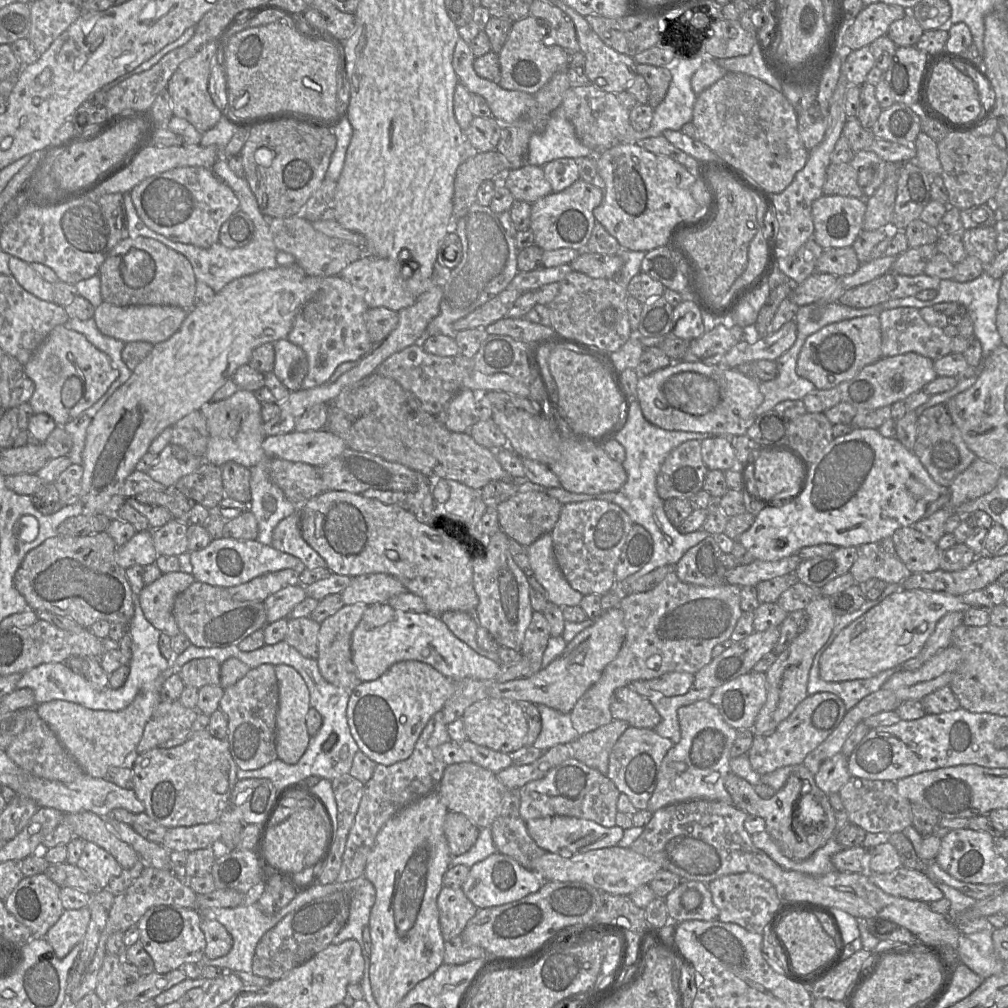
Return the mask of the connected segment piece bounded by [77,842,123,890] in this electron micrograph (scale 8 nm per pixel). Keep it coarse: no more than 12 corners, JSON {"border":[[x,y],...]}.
{"border":[[85,843],[77,867],[99,890],[123,871],[110,853]]}

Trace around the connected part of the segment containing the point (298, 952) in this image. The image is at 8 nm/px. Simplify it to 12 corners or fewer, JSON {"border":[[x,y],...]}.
{"border":[[352,891],[289,912],[258,942],[252,973],[280,979],[346,925]]}

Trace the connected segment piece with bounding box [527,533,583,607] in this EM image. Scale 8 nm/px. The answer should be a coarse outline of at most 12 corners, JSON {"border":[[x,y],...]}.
{"border":[[551,533],[527,550],[533,575],[559,607],[580,605],[555,558]]}

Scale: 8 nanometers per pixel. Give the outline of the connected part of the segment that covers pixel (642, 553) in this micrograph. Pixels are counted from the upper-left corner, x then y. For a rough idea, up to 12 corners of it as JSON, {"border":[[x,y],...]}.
{"border":[[633,524],[615,568],[616,583],[653,555],[653,539]]}

